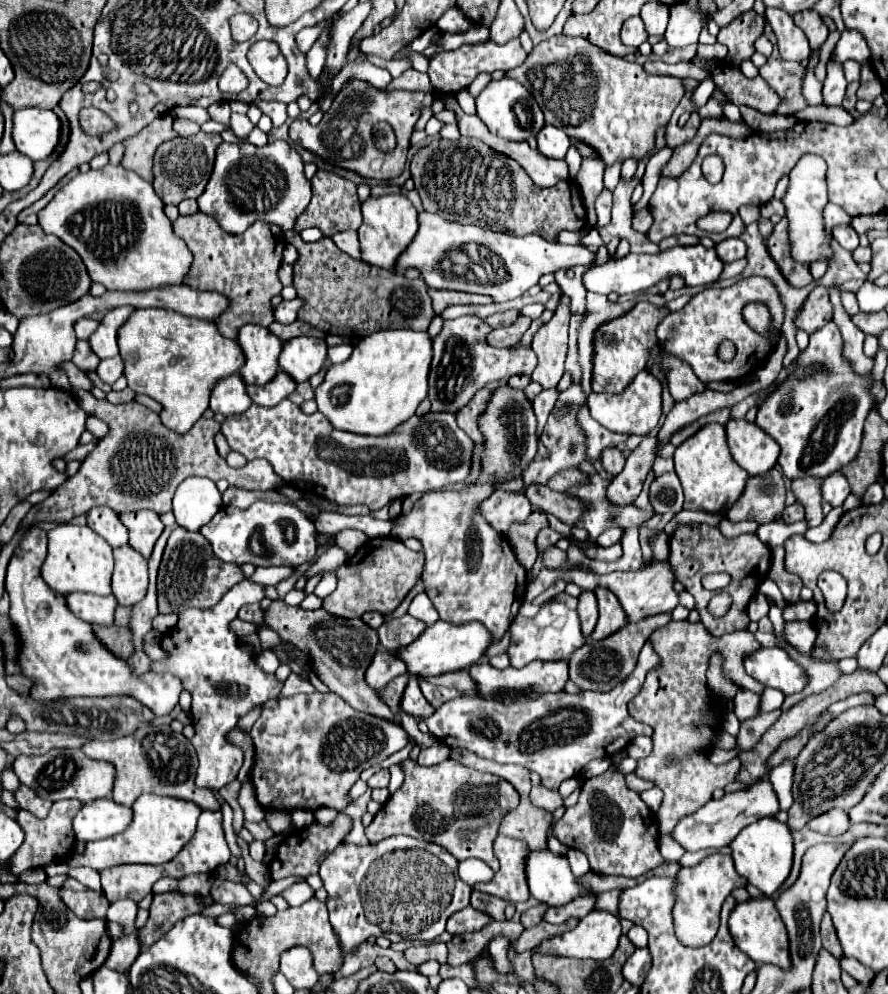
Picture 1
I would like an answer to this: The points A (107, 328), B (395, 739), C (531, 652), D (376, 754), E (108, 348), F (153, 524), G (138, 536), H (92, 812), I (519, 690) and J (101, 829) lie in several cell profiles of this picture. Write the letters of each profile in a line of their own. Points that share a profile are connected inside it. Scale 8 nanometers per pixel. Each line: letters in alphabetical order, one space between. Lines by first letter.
A E
B D
C
F G
H J
I

